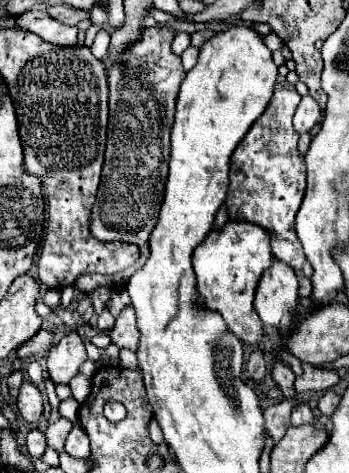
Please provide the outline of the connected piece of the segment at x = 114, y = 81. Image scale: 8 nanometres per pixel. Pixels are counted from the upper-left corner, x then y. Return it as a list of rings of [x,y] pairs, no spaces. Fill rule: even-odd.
[[[151,26],[143,30],[143,38],[133,44],[125,54],[123,62],[115,64],[109,78],[109,132],[105,164],[97,200],[91,208],[89,230],[97,240],[125,240],[135,244],[141,252],[137,264],[113,274],[85,274],[75,280],[81,292],[91,292],[99,286],[111,290],[123,288],[131,274],[139,270],[149,256],[149,234],[159,218],[159,206],[167,184],[167,162],[169,162],[169,132],[173,126],[175,102],[179,86],[185,78],[181,58],[171,52],[175,30],[171,26]]]

